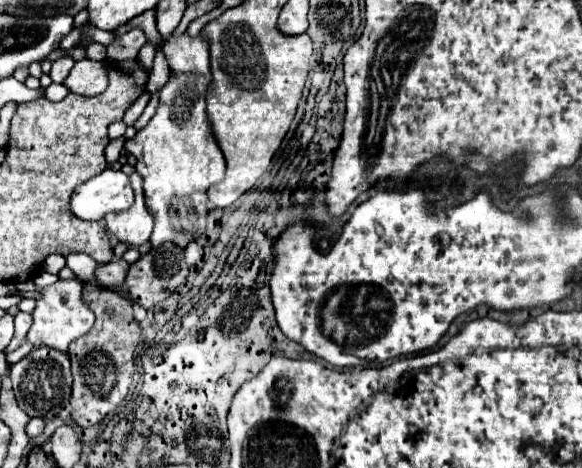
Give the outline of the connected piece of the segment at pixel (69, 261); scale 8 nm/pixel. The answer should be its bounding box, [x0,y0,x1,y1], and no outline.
[66,253,96,285]

